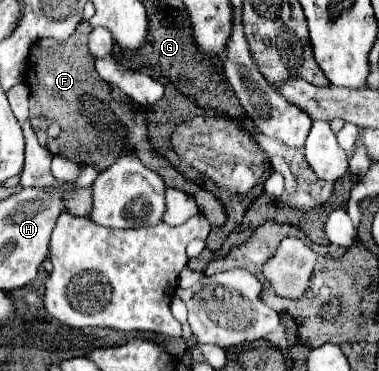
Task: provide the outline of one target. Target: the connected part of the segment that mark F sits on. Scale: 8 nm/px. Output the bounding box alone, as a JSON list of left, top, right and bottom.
[26,22,226,226]

